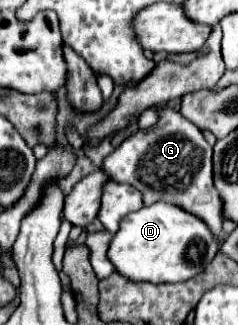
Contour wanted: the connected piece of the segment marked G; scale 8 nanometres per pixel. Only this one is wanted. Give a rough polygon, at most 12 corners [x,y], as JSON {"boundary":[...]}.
{"boundary":[[158,107],[104,159],[144,205],[178,205],[220,237],[212,147]]}

